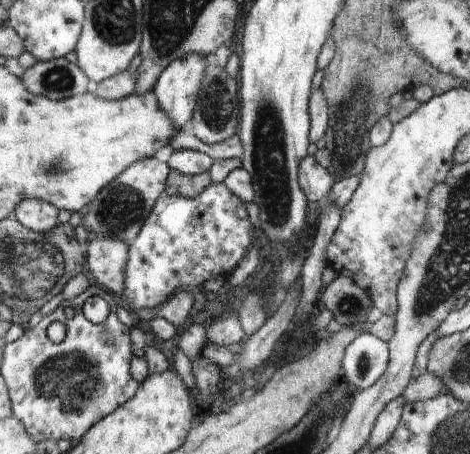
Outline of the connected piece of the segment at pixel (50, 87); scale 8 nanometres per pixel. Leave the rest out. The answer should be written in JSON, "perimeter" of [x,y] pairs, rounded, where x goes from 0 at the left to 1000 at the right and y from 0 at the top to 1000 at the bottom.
{"perimeter":[[[138,128],[81,134],[55,152],[47,176],[74,209],[132,220],[185,203],[189,172],[172,150]]]}

